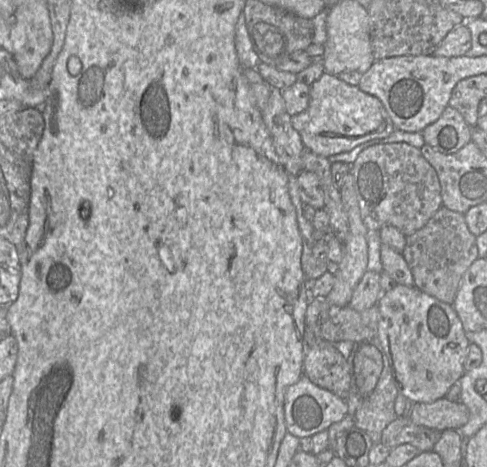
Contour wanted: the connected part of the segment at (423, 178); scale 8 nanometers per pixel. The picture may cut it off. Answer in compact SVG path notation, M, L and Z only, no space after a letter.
M408 143L376 144L365 148L351 165L351 172L361 218L368 231L379 231L382 226L391 225L409 236L421 229L442 207L441 187L435 169L423 157L419 148Z

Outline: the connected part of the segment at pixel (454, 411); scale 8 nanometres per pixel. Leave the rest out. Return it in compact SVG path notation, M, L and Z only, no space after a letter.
M443 397L434 402L414 403L409 418L417 425L438 431L458 430L468 422L469 410L462 402Z

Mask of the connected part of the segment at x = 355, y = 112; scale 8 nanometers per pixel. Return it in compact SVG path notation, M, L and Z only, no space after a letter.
M326 72L311 85L308 108L292 116L291 122L300 134L305 148L323 157L349 152L367 141L388 137L396 130L377 97Z

